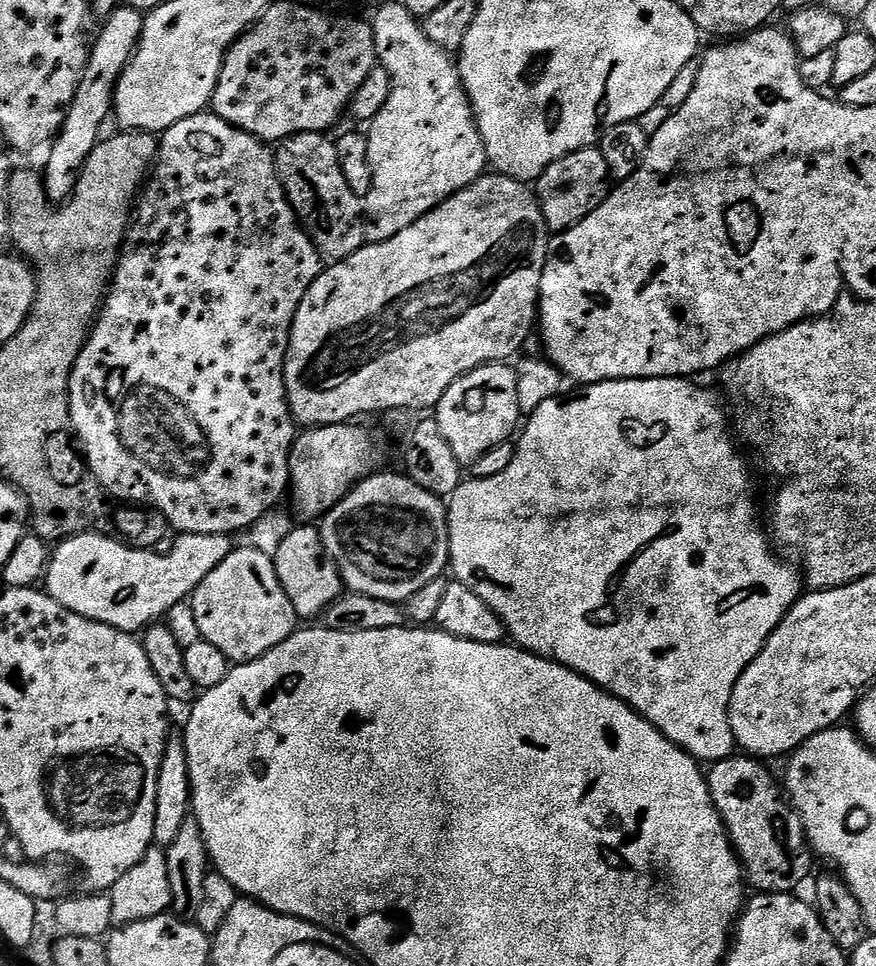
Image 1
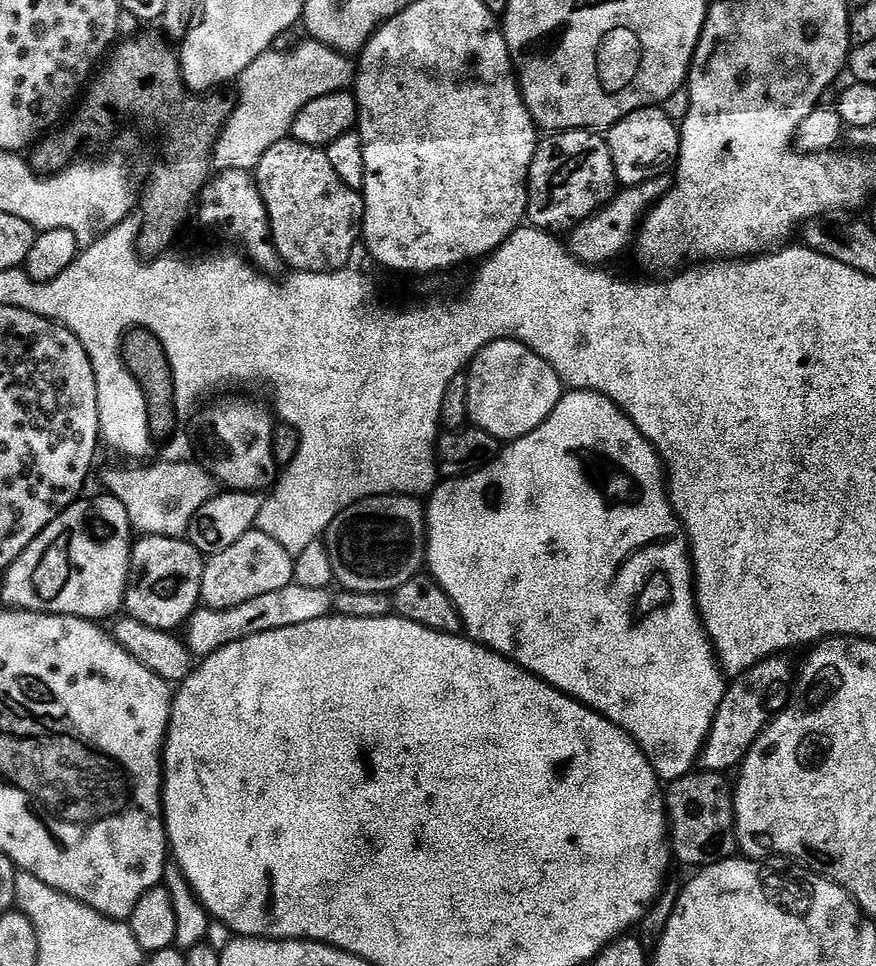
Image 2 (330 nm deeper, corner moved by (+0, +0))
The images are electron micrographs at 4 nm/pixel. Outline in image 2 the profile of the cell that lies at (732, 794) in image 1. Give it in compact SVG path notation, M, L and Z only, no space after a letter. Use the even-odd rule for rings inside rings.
M693 770L666 788L666 811L670 825L670 851L677 861L699 870L737 855L734 788L719 772Z

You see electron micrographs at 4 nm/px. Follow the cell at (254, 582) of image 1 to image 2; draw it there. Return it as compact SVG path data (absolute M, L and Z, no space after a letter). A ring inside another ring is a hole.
M259 530L247 532L230 550L211 557L205 563L204 577L200 583L200 599L206 608L237 608L250 598L274 594L294 580L294 556L277 540Z

